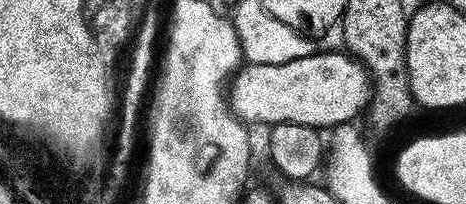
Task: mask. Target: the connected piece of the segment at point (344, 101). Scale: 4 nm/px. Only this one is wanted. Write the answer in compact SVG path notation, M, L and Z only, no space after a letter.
M345 50L321 51L283 64L247 62L239 67L228 84L231 111L247 125L295 123L333 129L341 123L354 123L357 115L369 108L372 94L370 75Z

